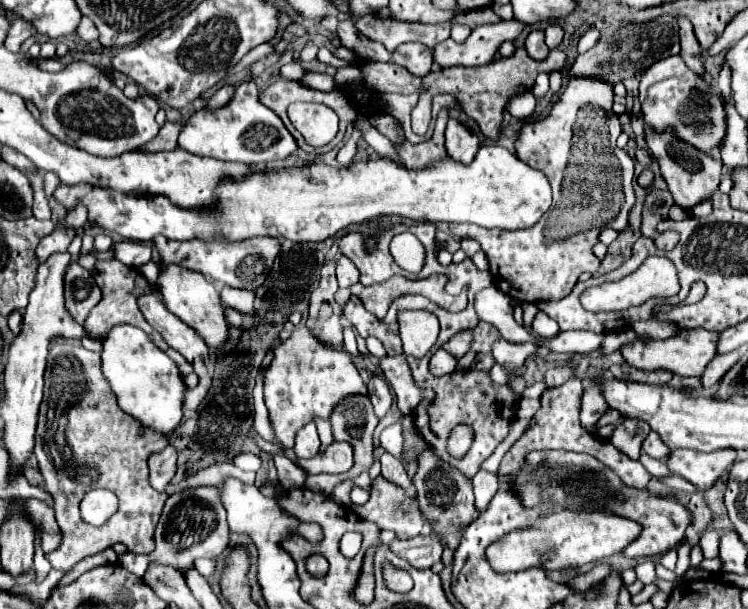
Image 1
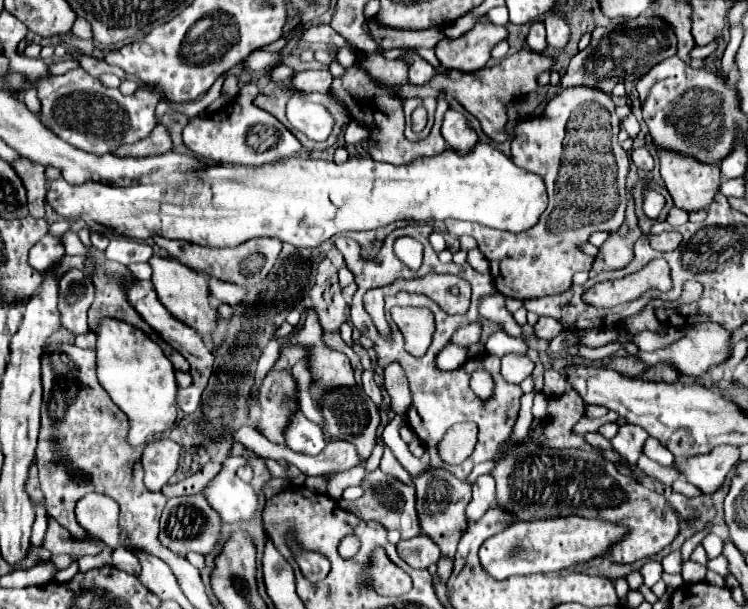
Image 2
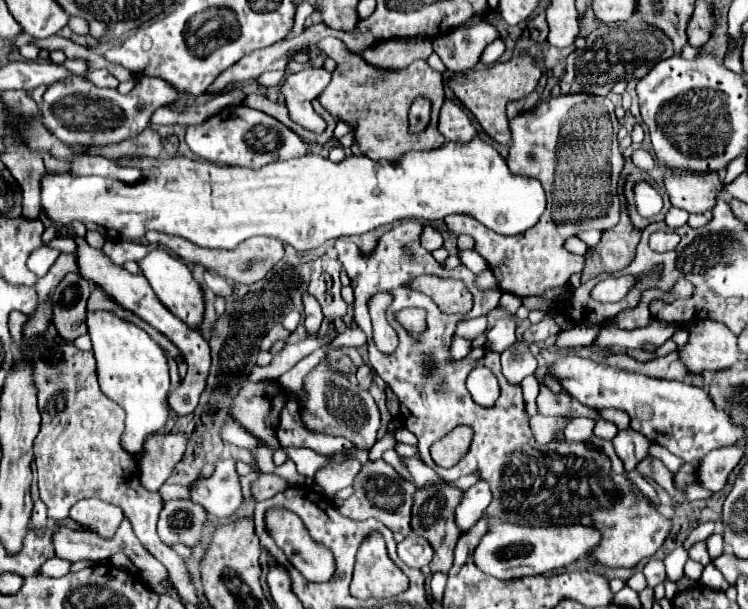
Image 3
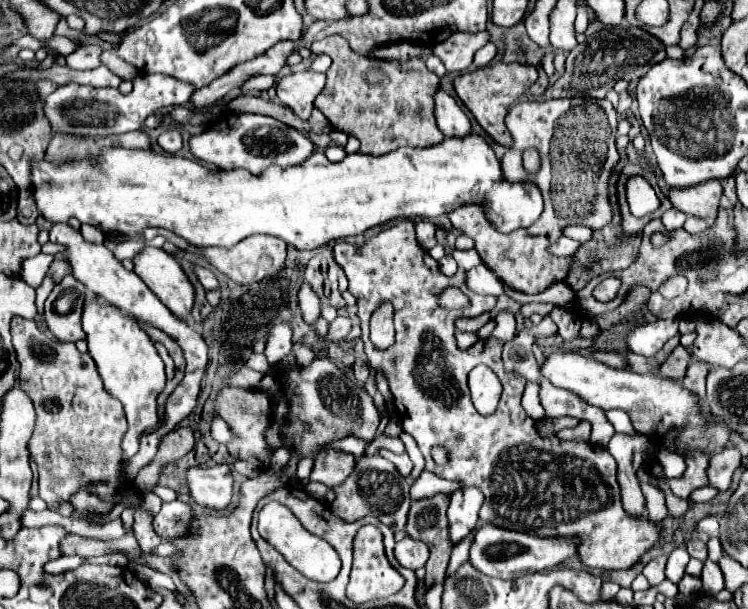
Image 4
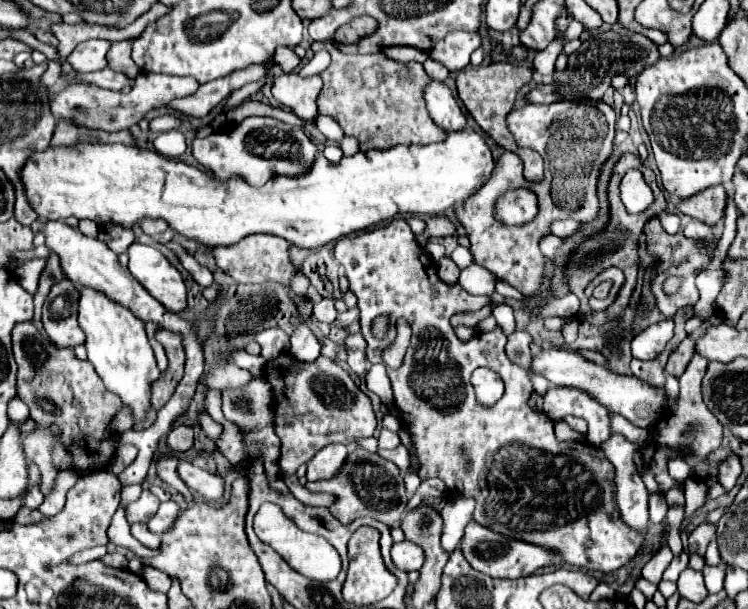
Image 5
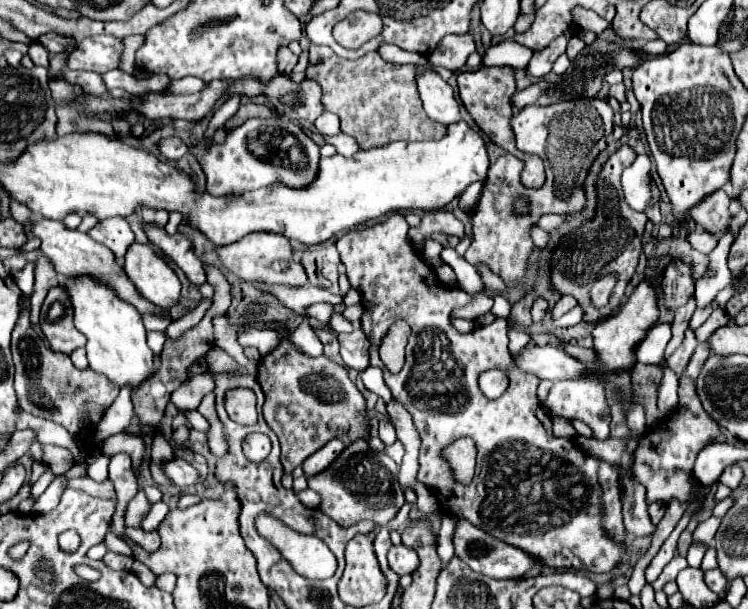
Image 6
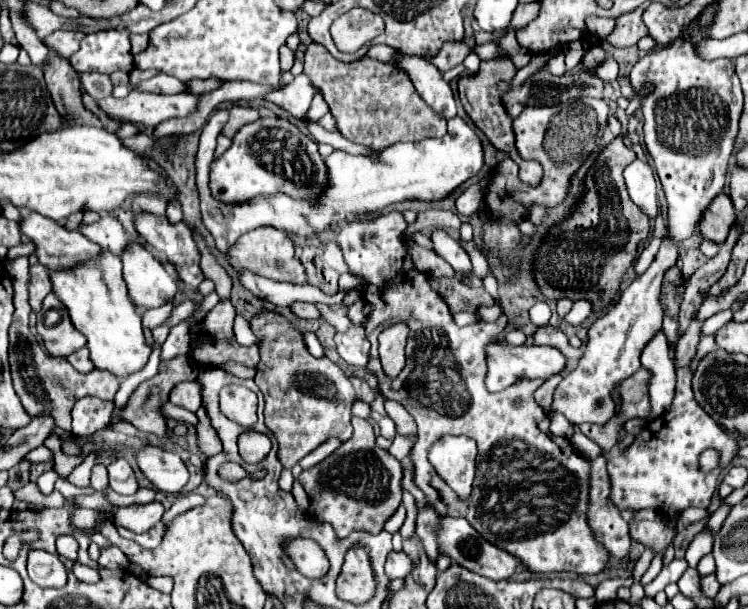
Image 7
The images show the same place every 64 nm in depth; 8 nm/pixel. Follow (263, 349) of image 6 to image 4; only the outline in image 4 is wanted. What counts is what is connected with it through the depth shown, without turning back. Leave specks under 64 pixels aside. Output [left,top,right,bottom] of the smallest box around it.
[266,324,292,362]

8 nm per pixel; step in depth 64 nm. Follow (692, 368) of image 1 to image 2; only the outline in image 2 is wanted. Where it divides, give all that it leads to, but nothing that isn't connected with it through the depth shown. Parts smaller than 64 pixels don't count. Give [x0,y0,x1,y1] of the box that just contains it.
[638,324,730,376]

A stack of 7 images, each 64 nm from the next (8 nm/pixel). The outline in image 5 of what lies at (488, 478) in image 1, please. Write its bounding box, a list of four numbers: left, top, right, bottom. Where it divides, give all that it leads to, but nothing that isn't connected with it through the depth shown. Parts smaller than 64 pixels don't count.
[424,496,476,552]

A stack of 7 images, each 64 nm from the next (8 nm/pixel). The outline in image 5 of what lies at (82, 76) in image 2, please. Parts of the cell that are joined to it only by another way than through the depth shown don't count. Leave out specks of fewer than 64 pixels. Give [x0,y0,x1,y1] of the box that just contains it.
[50,72,198,132]

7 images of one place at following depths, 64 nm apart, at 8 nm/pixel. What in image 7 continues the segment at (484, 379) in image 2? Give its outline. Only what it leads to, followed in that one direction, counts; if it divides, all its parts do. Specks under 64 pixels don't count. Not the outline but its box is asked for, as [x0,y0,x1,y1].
[486,342,568,392]

